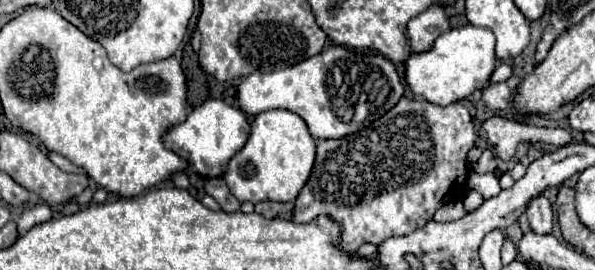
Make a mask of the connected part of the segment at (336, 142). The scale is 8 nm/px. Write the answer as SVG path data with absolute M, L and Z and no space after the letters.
M402 97L372 125L340 139L318 141L316 161L304 189L294 201L292 221L310 223L318 215L328 215L342 229L336 247L348 253L356 251L364 243L380 245L388 237L410 235L412 231L424 227L444 203L450 203L462 195L470 175L466 155L474 147L476 135L474 121L462 103L436 107L428 101Z

